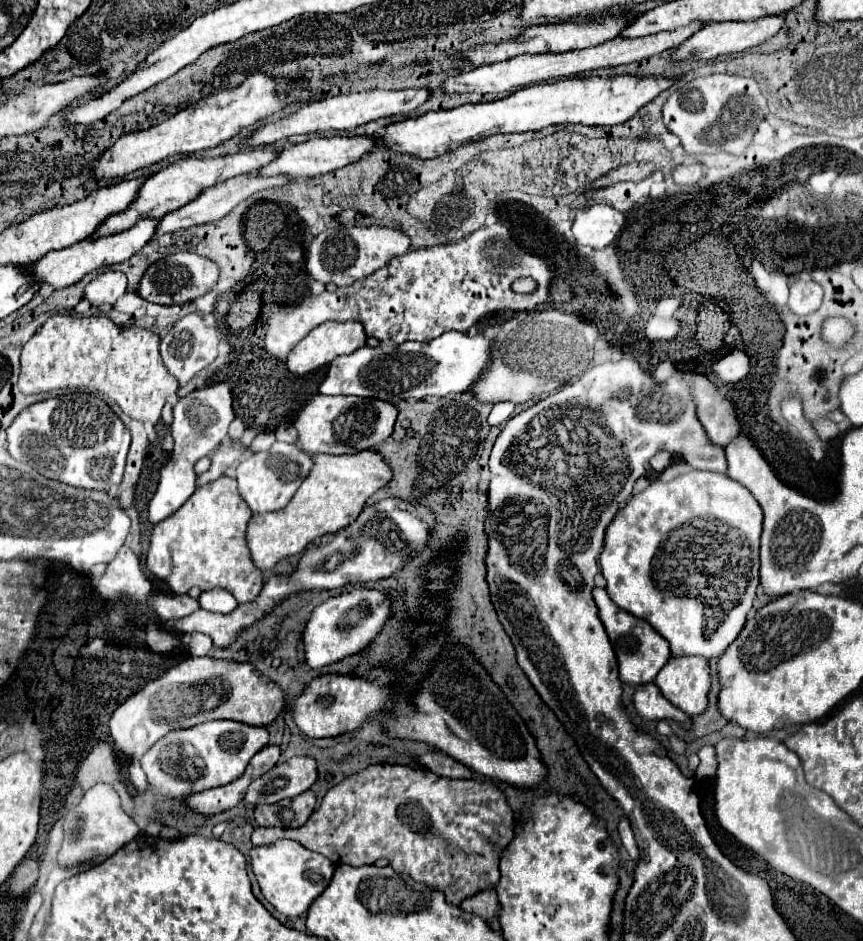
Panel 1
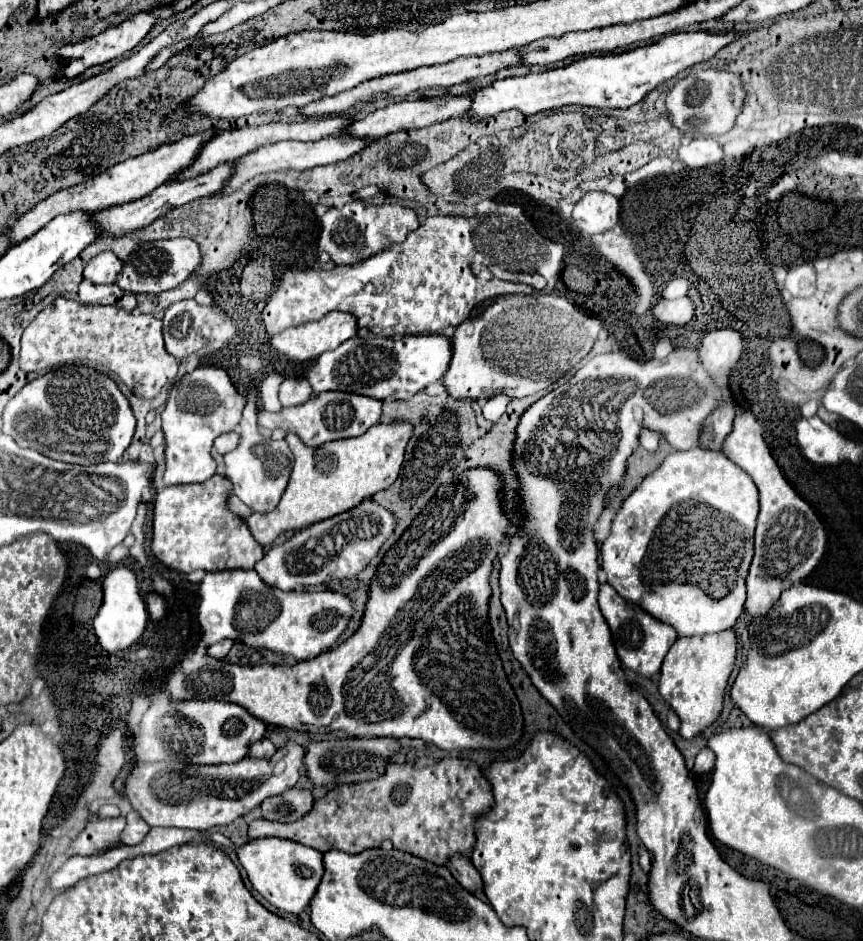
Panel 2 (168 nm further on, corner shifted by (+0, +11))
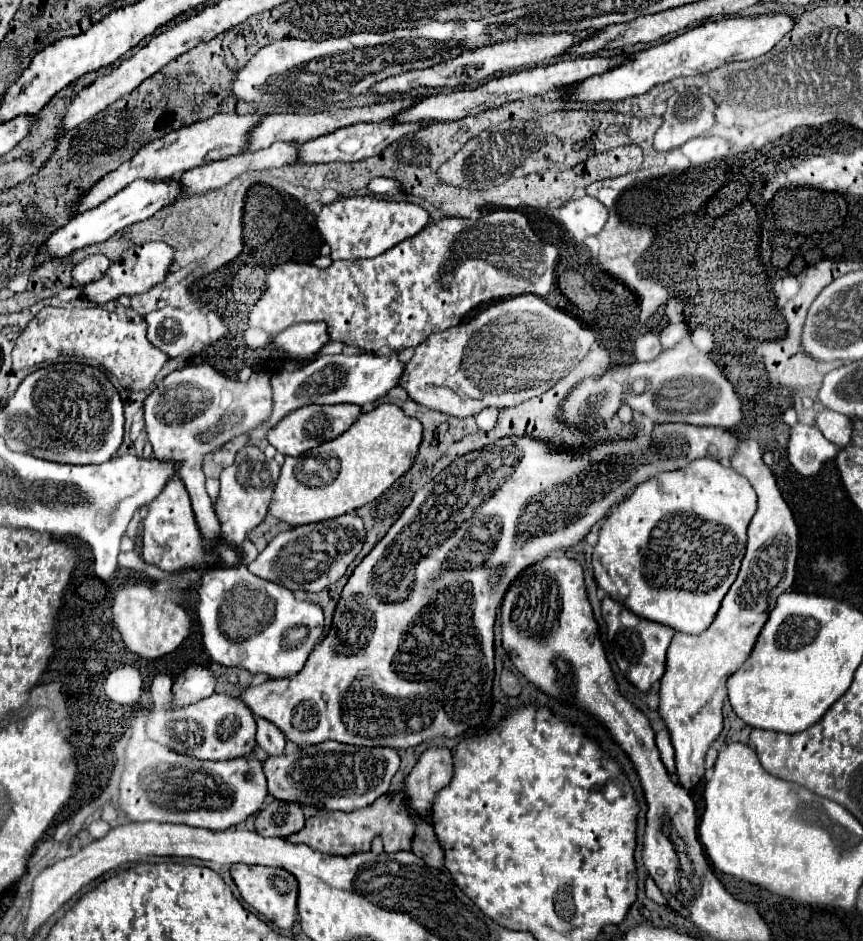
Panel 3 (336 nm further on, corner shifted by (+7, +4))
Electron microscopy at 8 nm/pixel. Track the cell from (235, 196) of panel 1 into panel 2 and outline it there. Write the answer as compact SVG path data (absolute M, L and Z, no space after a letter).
M343 132L337 136L327 136L321 138L317 142L277 142L271 146L263 146L257 148L255 152L245 154L241 160L237 160L233 166L237 166L237 170L233 170L233 178L229 178L229 182L213 196L225 196L231 194L235 190L239 190L247 180L259 176L259 174L269 174L269 172L279 172L279 170L309 170L309 168L317 168L317 166L325 166L325 164L333 164L339 160L345 160L349 156L353 156L355 152L363 150L371 140L357 140L357 138L347 138Z

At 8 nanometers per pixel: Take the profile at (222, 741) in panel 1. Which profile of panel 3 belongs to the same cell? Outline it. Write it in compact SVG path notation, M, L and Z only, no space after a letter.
M156 675L150 685L150 693L154 697L154 709L150 713L146 731L154 741L178 753L208 761L246 757L254 751L256 747L254 715L238 697L232 697L228 693L214 693L198 701L196 705L166 711L164 705L170 701L170 683L172 679L168 675Z

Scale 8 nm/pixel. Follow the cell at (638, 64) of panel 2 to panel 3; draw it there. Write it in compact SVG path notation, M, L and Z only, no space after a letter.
M770 13L770 15L756 15L756 17L742 17L734 15L728 19L706 21L666 43L654 45L648 51L634 53L624 65L618 69L606 71L602 75L590 77L578 85L568 87L568 97L576 101L584 101L588 105L596 101L620 101L626 97L642 95L658 83L672 81L674 77L688 77L708 73L724 63L756 59L768 53L790 29L794 27L794 17L788 13Z

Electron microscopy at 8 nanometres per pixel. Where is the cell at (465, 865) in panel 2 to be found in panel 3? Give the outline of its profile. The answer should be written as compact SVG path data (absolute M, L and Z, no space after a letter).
M410 809L410 815L416 821L416 833L414 833L414 841L412 841L412 853L418 855L420 859L426 861L426 865L442 869L444 867L444 853L438 845L438 839L434 835L434 829L416 815L414 809Z

